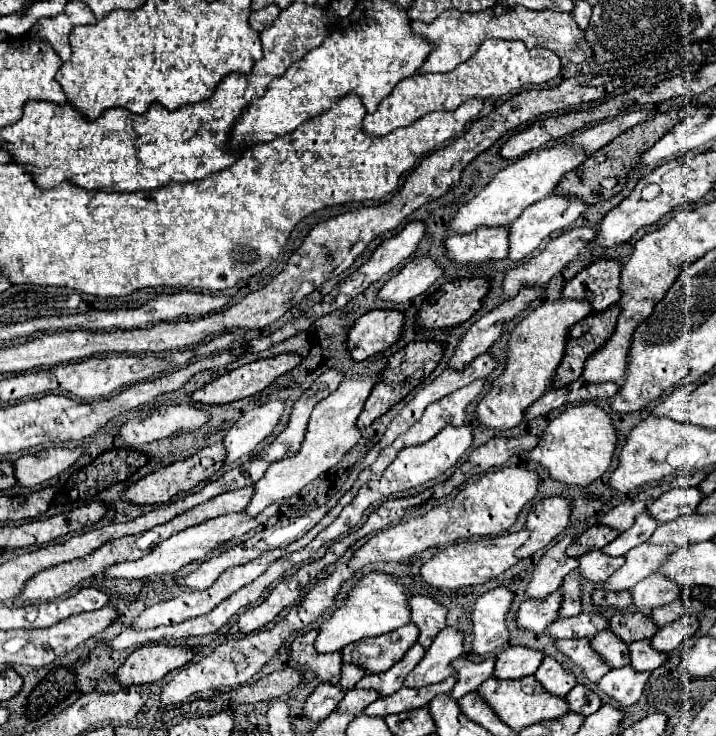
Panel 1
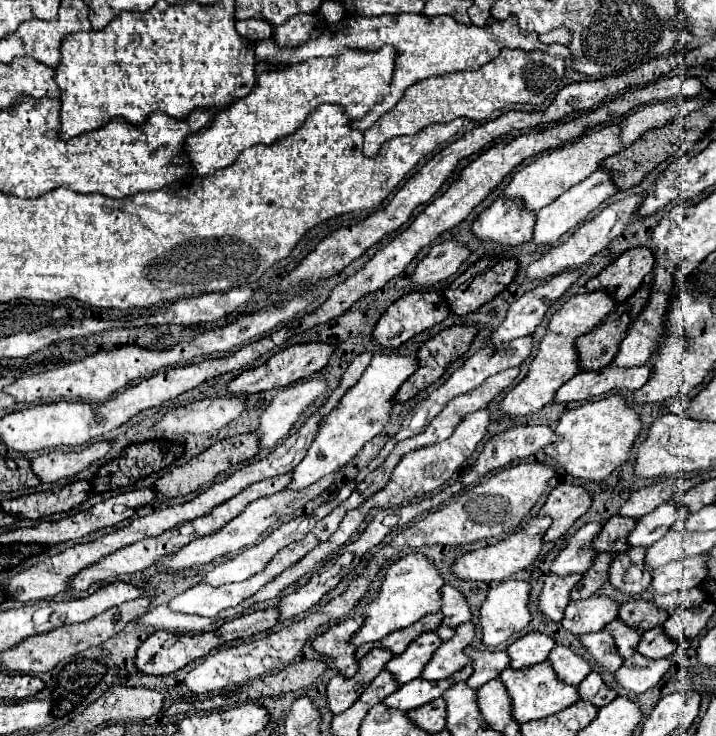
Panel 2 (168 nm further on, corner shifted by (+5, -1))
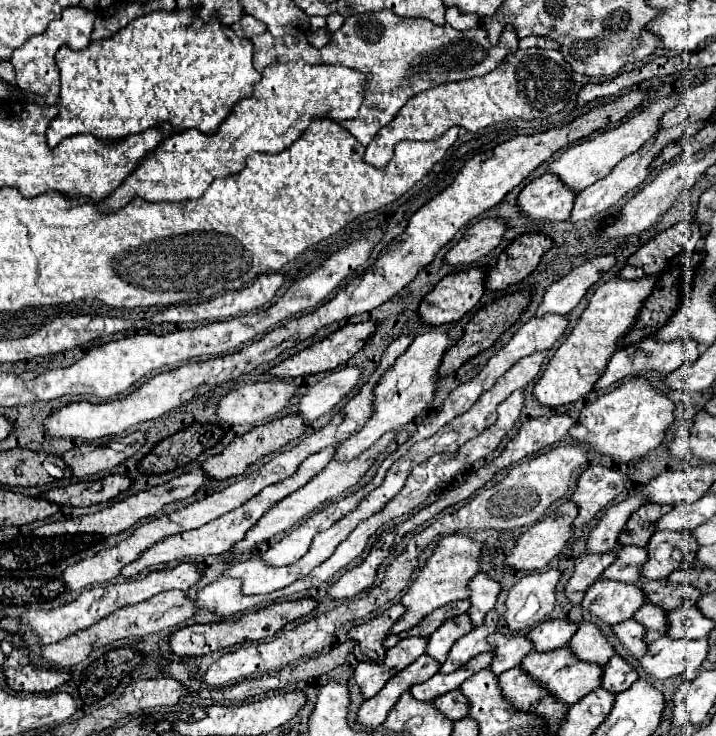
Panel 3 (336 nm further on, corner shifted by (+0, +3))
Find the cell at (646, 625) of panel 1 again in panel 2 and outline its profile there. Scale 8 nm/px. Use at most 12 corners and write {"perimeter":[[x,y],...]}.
{"perimeter":[[632,598],[620,620],[642,632],[662,626],[668,612],[652,600]]}

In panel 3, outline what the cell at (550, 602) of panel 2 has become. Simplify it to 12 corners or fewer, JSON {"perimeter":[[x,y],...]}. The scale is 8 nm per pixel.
{"perimeter":[[615,552],[579,556],[563,590],[571,604],[603,574]]}

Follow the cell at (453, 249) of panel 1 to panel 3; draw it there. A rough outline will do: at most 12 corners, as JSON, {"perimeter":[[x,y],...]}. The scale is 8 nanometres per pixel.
{"perimeter":[[543,174],[519,192],[529,220],[563,222],[573,196]]}

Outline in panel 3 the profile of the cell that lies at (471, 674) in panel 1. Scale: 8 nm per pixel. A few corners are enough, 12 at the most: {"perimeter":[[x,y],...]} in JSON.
{"perimeter":[[491,634],[495,676],[519,666],[533,650],[523,634]]}

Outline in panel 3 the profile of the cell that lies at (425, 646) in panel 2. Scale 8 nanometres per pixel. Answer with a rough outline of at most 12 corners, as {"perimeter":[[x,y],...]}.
{"perimeter":[[467,614],[443,622],[427,638],[427,656],[443,664],[453,642],[471,632]]}

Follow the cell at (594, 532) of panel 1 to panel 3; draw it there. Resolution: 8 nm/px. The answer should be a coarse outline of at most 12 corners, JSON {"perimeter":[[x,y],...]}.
{"perimeter":[[645,504],[619,532],[619,544],[645,548],[651,524],[671,506]]}

